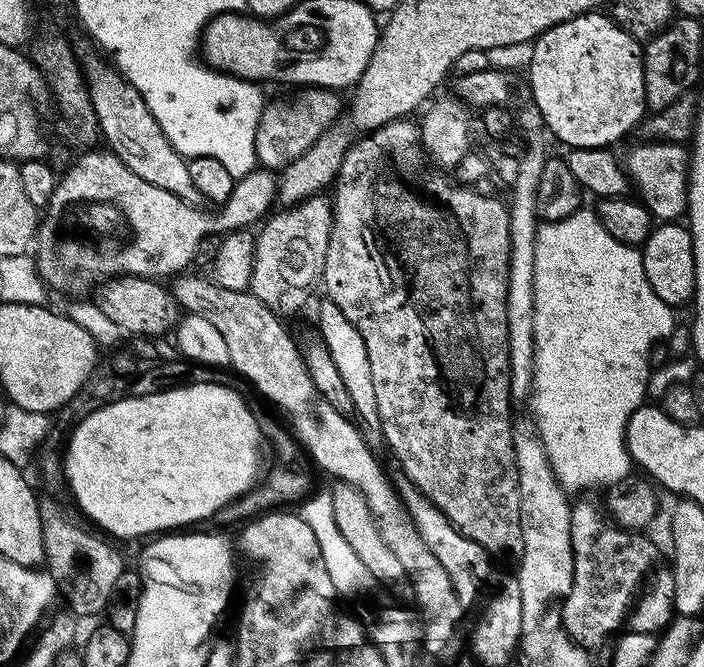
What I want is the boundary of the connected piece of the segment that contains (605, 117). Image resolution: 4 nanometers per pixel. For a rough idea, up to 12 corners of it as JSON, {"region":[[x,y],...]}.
{"region":[[600,10],[537,36],[531,103],[569,149],[644,119],[644,57]]}

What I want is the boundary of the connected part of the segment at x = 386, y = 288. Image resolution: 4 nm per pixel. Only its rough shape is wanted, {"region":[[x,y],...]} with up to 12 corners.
{"region":[[348,145],[322,273],[403,475],[519,561],[508,204]]}

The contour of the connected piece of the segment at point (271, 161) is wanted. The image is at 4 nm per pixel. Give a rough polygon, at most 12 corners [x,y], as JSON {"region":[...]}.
{"region":[[308,88],[265,105],[255,130],[257,163],[280,172],[333,124],[344,101]]}

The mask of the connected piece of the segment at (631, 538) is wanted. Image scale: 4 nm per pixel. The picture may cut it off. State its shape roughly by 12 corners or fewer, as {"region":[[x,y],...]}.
{"region":[[572,504],[564,630],[660,634],[676,587],[644,532]]}

